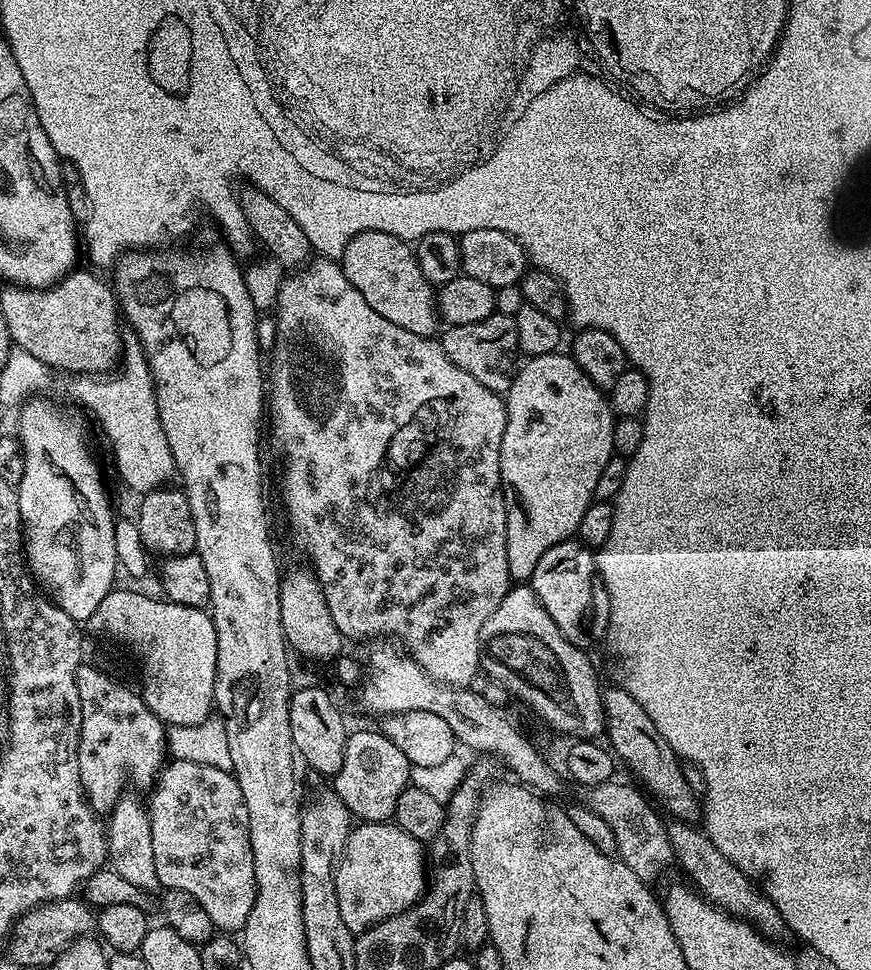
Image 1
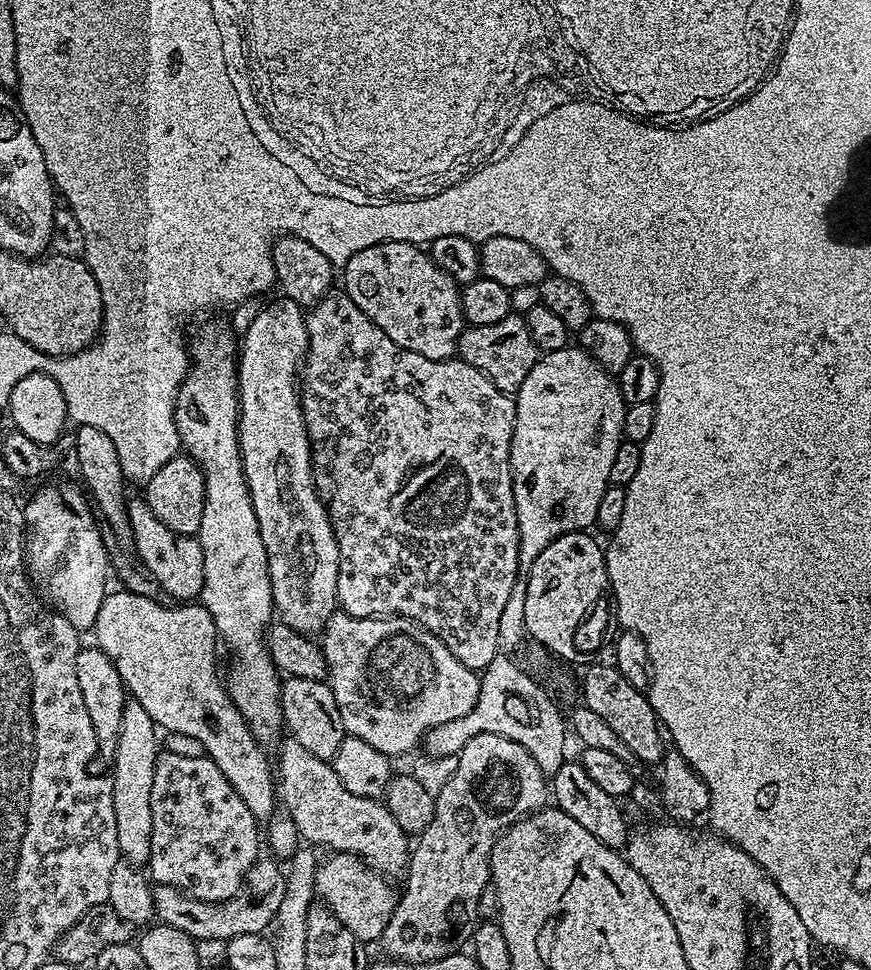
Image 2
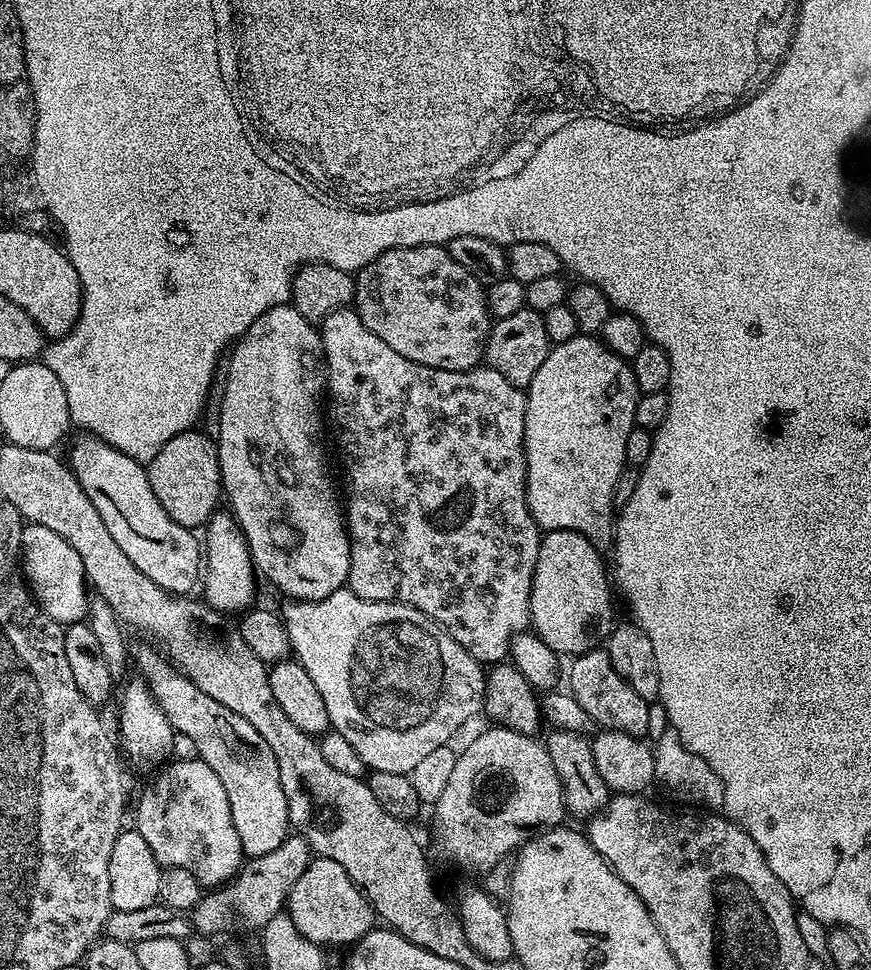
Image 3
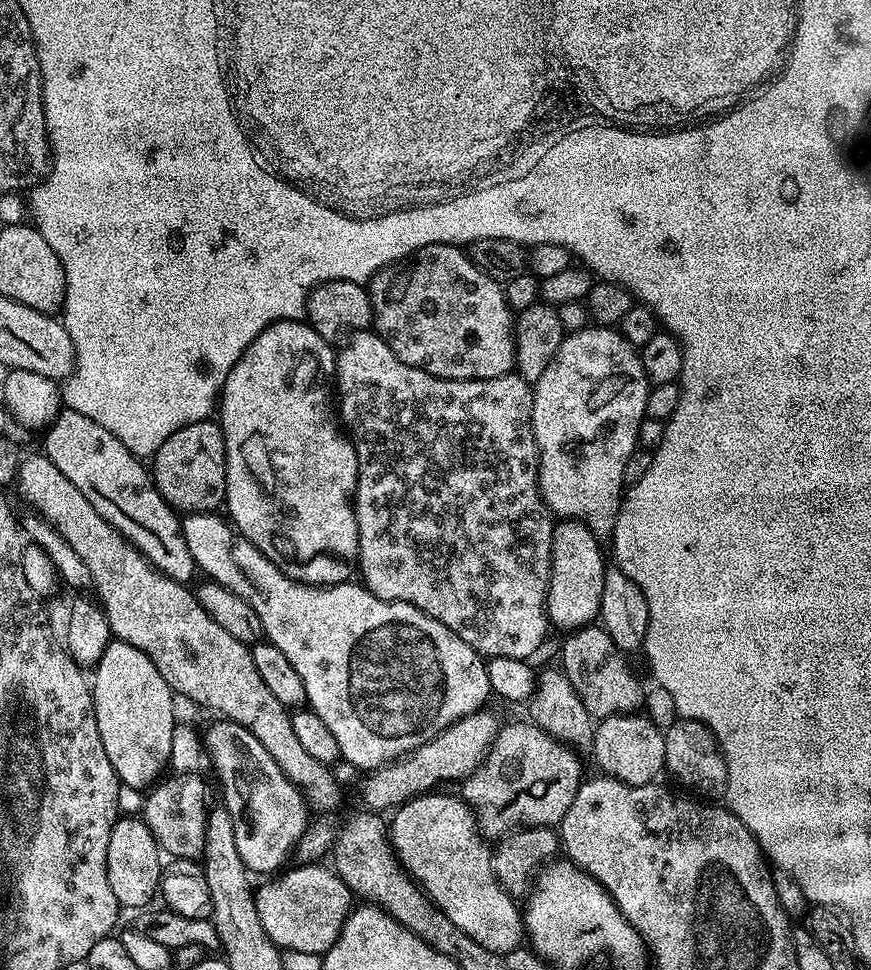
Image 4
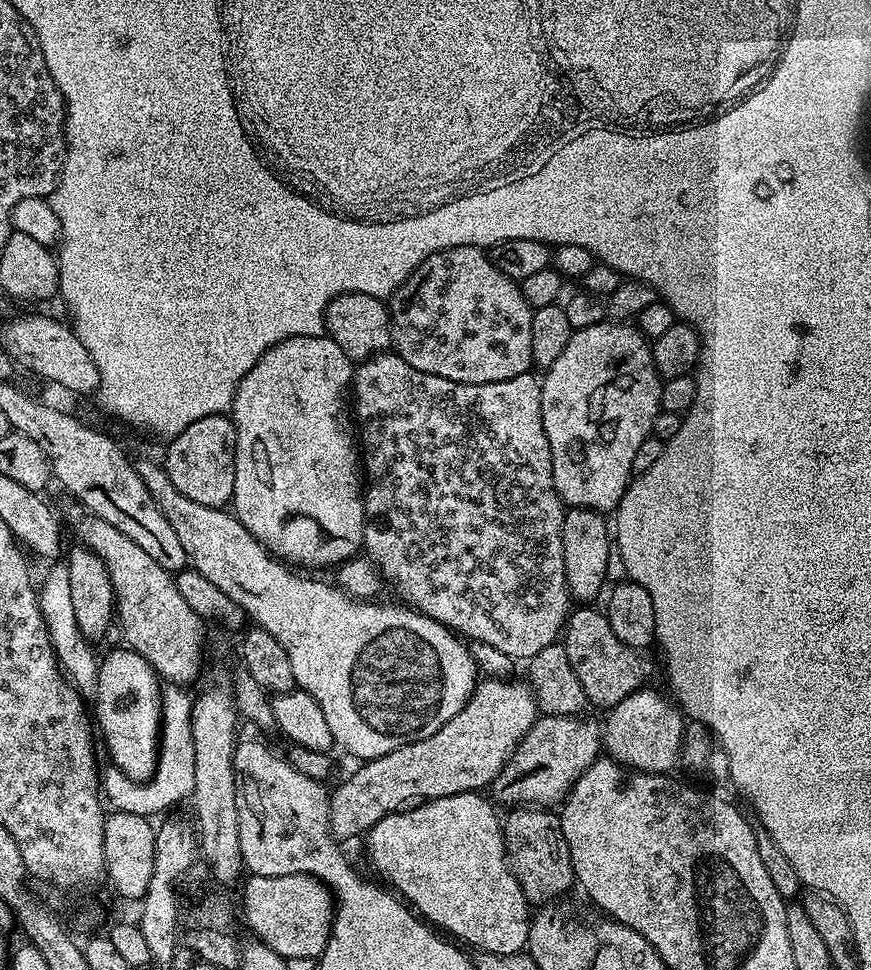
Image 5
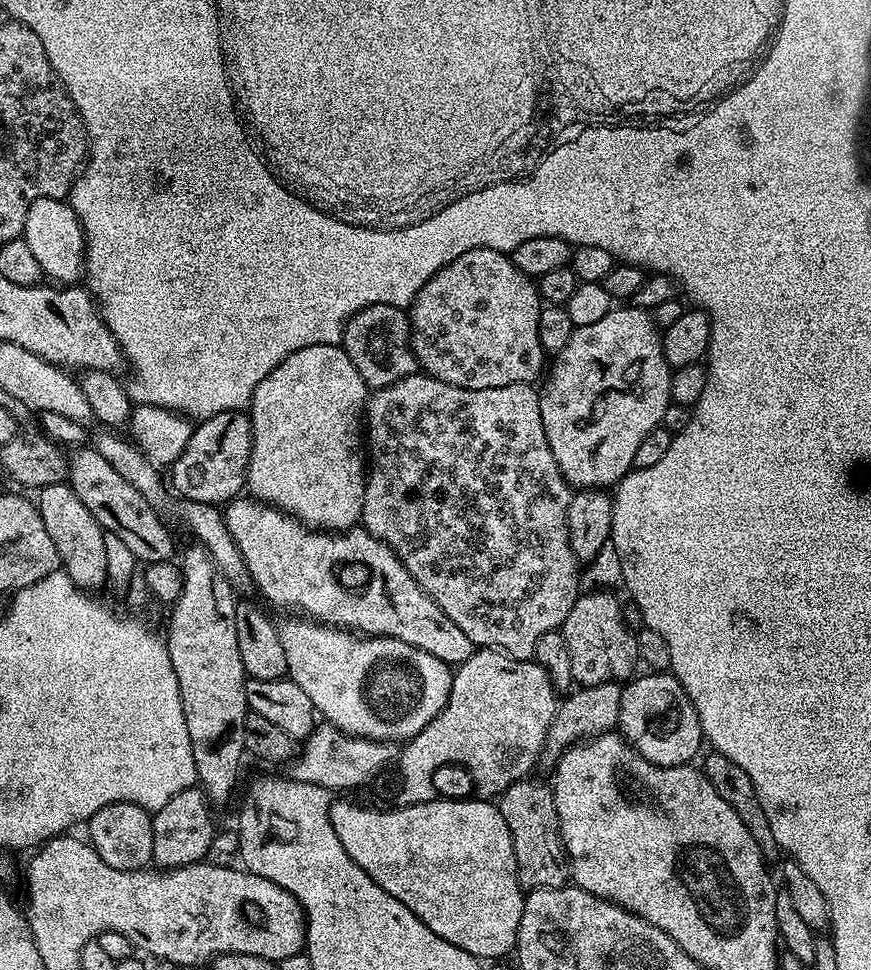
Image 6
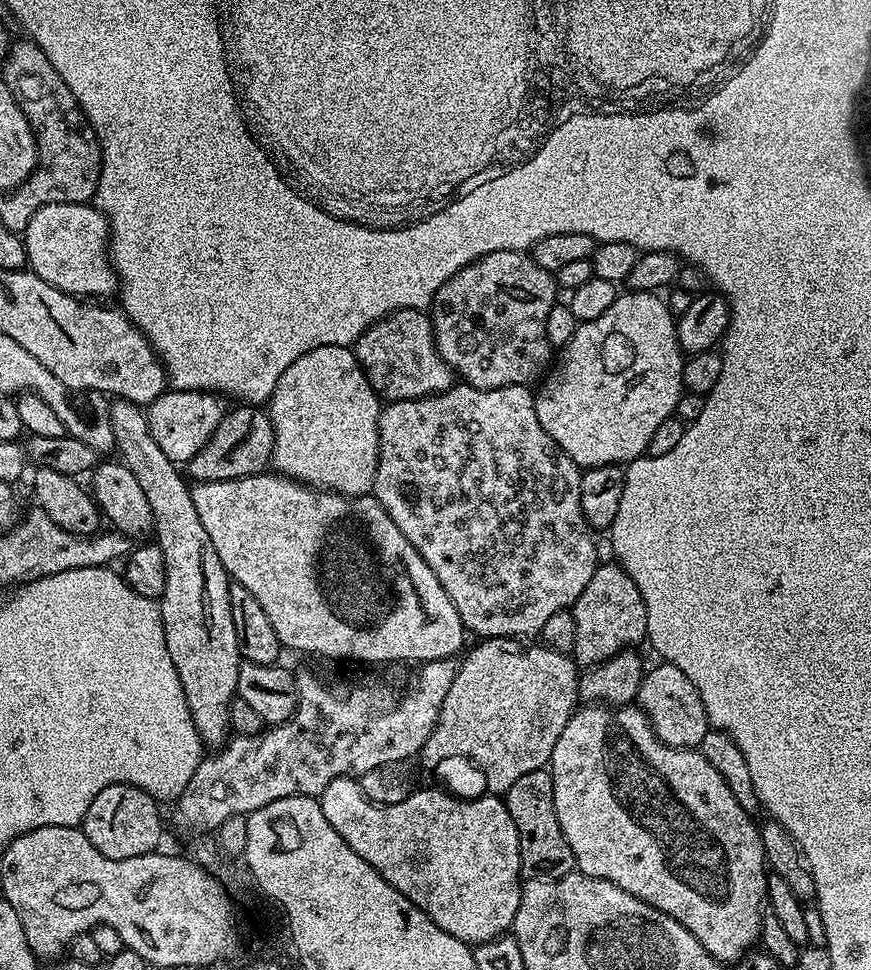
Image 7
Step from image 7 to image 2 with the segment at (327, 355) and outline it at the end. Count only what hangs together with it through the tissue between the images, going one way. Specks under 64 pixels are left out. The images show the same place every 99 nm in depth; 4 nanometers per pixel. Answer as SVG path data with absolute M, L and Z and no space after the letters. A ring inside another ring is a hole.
M279 299L270 301L249 322L244 341L239 341L236 377L240 387L240 420L236 425L250 502L254 502L254 518L258 518L262 546L266 546L275 615L279 623L290 626L303 636L315 637L323 633L328 619L338 608L336 591L340 555L328 512L314 486L312 441L308 439L304 411L300 405L298 365L308 355L308 331L304 321L306 312L298 302Z

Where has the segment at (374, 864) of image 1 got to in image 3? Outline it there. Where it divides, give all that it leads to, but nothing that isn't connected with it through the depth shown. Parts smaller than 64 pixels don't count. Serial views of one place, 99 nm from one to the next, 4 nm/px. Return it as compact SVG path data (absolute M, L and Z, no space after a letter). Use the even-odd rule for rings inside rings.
M316 856L310 860L305 873L298 878L294 888L290 890L286 913L297 930L310 942L319 946L355 945L357 940L372 931L378 920L372 910L371 902L352 881L350 874L346 874L346 870L338 866L338 862L325 856Z

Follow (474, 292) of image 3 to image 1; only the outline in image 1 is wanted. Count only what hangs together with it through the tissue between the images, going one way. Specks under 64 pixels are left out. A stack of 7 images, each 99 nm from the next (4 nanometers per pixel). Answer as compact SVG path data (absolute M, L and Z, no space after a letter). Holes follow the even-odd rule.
M366 230L350 238L340 255L339 266L350 278L354 290L370 302L370 306L382 318L410 330L410 334L435 337L438 313L433 285L418 270L416 253L413 245L407 240L399 240L394 234L382 234L378 230Z

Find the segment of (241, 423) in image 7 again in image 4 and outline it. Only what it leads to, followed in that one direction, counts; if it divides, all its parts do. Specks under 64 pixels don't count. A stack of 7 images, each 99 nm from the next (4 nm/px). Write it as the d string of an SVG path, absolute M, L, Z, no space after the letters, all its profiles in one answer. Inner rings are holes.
M219 423L191 424L166 438L150 460L150 475L158 494L177 513L217 511L224 504L226 494L226 450L224 431Z

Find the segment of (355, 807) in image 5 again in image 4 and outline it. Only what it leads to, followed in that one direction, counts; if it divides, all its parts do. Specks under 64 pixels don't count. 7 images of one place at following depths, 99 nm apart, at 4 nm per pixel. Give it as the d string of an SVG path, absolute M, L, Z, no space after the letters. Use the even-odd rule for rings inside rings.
M488 710L471 712L466 718L462 718L456 724L452 724L445 732L439 732L433 740L426 742L421 748L416 748L415 751L407 756L384 765L383 768L377 768L367 773L368 778L364 782L364 800L371 811L380 814L389 808L395 810L406 801L412 800L415 796L422 796L433 791L435 784L440 784L443 780L463 781L465 776L473 771L484 760L485 753L488 752L488 747L492 744L498 731L498 723L494 717L488 713Z

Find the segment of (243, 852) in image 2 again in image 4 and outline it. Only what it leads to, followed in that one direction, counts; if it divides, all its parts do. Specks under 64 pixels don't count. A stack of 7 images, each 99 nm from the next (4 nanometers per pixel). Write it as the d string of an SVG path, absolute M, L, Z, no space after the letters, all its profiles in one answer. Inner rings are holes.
M182 772L172 774L169 780L161 779L147 793L148 797L142 800L142 819L144 825L154 834L157 844L169 857L188 860L196 860L204 855L204 843L208 840L208 813L210 811L210 803L208 804L208 788L204 785L203 775L195 772Z

